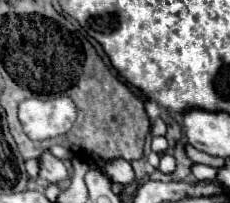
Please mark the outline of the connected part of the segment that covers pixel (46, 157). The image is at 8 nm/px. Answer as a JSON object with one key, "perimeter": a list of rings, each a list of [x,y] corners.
{"perimeter":[[[43,152],[43,156],[41,156],[41,170],[39,170],[39,176],[45,178],[47,182],[57,184],[57,182],[67,180],[67,178],[69,178],[69,172],[67,172],[67,168],[63,166],[61,160],[57,160],[55,156],[51,156],[49,152]]]}

